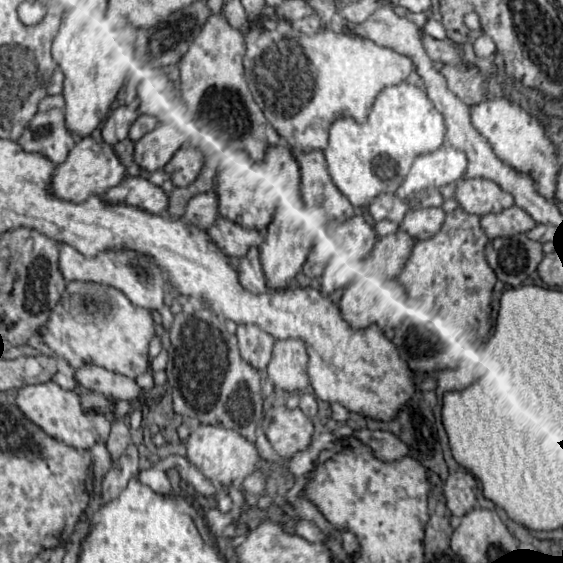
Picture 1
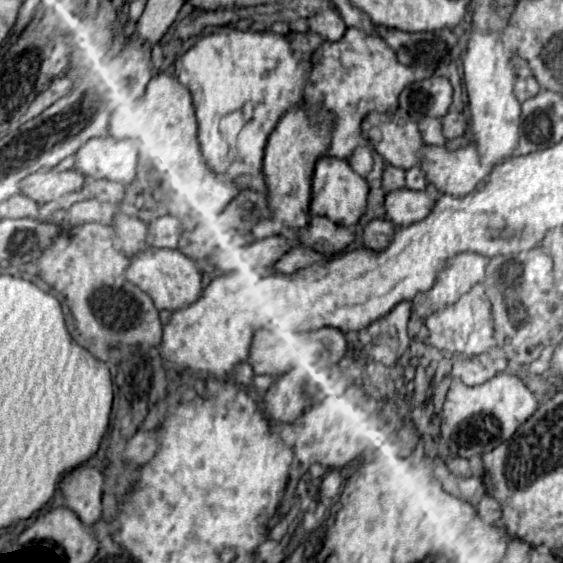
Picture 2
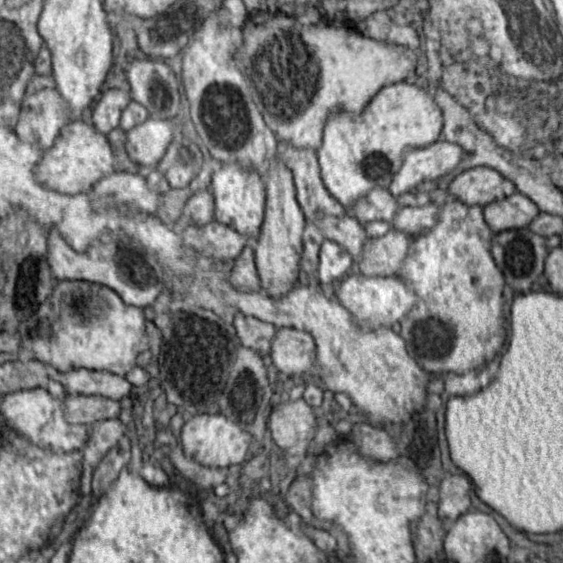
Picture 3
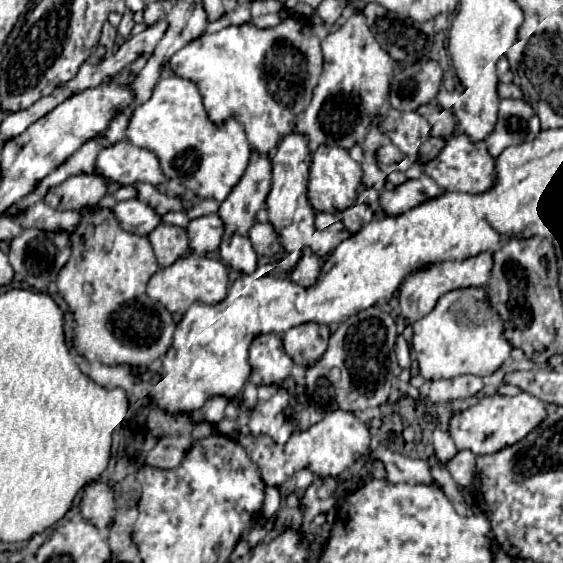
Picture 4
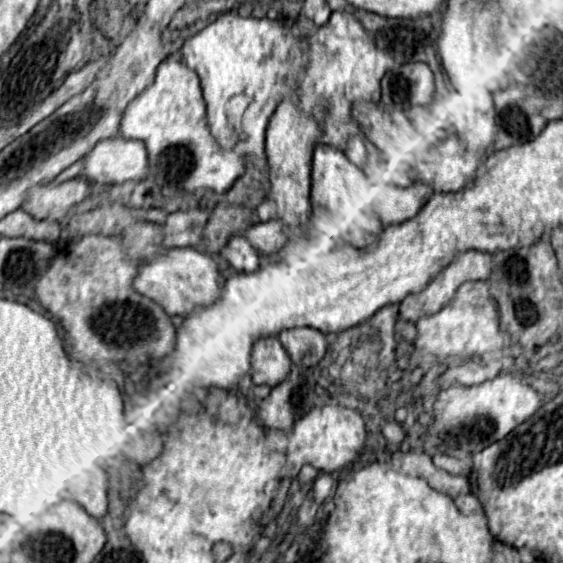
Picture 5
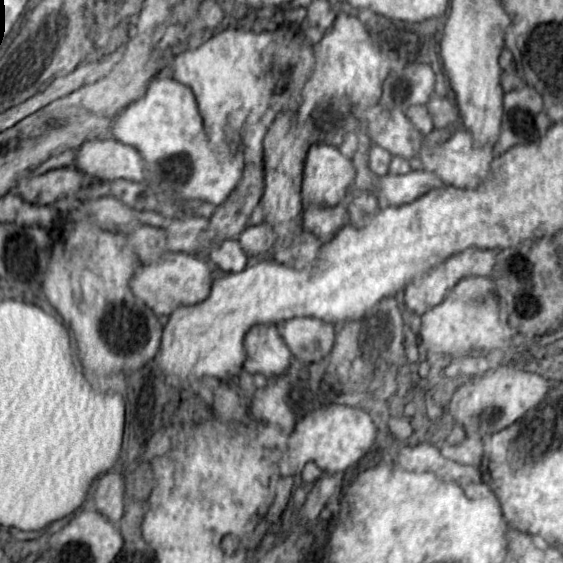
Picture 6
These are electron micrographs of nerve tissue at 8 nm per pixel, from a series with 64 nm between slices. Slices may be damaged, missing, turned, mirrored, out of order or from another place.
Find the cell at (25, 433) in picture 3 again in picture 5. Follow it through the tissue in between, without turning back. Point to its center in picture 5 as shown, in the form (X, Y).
(473, 417)

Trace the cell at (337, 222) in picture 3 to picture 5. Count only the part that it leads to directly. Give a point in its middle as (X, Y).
(183, 229)

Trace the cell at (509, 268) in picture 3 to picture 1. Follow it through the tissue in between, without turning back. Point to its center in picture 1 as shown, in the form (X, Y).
(513, 258)

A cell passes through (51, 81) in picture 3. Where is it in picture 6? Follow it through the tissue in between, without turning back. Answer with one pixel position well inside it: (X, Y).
(509, 82)

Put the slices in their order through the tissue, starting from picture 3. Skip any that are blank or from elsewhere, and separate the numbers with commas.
3, 1, 4, 6, 5, 2

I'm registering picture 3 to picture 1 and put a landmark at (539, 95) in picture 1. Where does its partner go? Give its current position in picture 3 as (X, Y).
(535, 94)

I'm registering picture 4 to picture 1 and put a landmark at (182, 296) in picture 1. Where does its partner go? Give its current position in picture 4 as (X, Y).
(381, 299)

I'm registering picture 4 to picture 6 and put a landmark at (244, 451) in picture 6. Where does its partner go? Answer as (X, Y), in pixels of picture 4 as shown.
(241, 461)

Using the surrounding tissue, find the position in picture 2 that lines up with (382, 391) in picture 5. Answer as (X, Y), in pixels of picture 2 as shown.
(399, 391)

